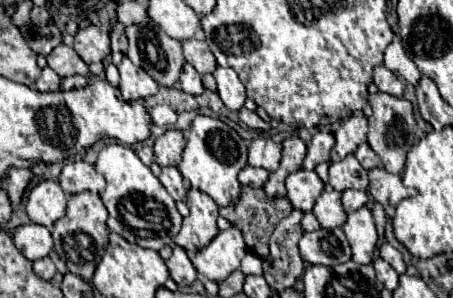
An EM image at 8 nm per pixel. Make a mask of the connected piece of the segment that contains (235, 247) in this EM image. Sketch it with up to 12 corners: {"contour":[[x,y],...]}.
{"contour":[[220,231],[192,259],[198,273],[224,281],[246,255],[242,231]]}

